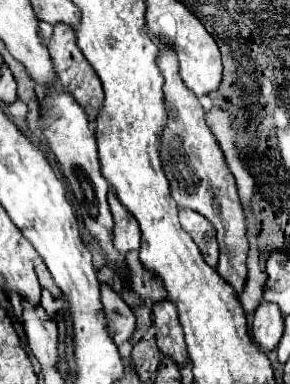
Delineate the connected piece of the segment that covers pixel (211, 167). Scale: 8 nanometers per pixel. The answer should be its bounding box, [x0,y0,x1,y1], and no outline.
[157,38,249,294]

